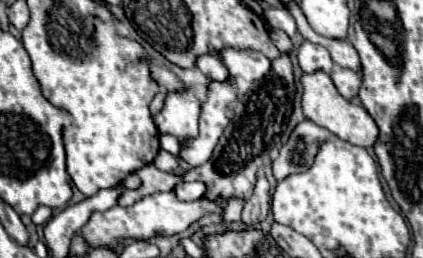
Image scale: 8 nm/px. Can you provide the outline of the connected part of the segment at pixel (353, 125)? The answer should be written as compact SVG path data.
M315 71L311 75L303 75L301 85L303 85L303 113L307 119L329 129L333 135L337 135L343 141L349 141L351 145L369 149L377 143L379 129L377 129L377 123L373 121L373 117L369 117L365 107L355 105L355 103L347 101L345 97L341 97L327 73Z

